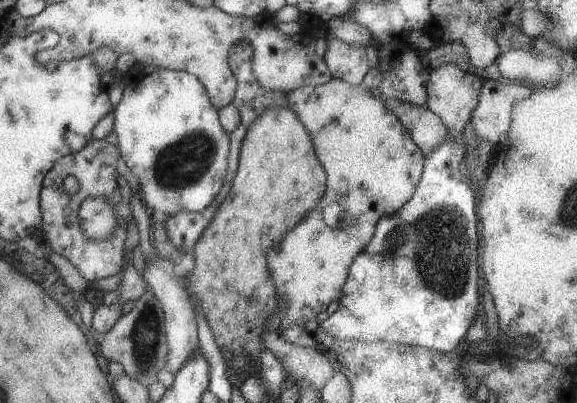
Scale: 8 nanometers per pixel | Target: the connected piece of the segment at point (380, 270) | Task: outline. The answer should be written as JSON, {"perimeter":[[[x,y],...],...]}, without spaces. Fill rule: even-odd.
{"perimeter":[[[442,141],[440,147],[432,155],[424,156],[422,177],[419,180],[418,187],[414,195],[402,208],[392,213],[392,215],[383,216],[375,225],[375,231],[371,235],[370,241],[364,245],[363,251],[358,253],[352,260],[350,271],[347,273],[347,280],[343,283],[341,296],[339,297],[339,306],[327,320],[323,322],[328,327],[326,329],[339,340],[355,339],[368,342],[385,341],[405,346],[422,346],[428,349],[438,350],[439,352],[451,352],[460,339],[464,337],[468,325],[472,319],[477,316],[476,307],[478,307],[478,267],[476,267],[476,245],[478,245],[478,235],[476,235],[476,210],[474,209],[474,193],[472,189],[464,183],[464,180],[458,181],[456,177],[450,177],[450,171],[458,167],[458,161],[466,155],[464,143],[457,144],[450,141]]]}

